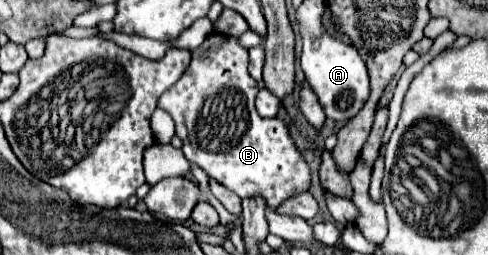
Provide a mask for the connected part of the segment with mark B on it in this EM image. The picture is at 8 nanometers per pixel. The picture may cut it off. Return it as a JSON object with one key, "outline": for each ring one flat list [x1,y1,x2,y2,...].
{"outline":[[212,32,206,36,202,46,190,54,192,60,182,74,182,80,178,80,174,88,166,90,158,100,158,108,166,110,176,124,176,136,180,136,184,142,184,156,192,164,198,164,210,178,236,192,240,198,262,196,268,208,278,208,290,196,306,192,312,184,310,168,290,138,288,122,282,118,264,120,256,112,254,100,258,94,258,84,248,74,248,50,240,46,234,36]]}

